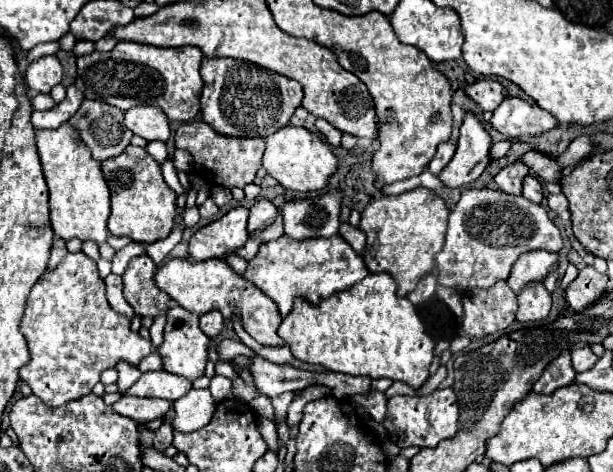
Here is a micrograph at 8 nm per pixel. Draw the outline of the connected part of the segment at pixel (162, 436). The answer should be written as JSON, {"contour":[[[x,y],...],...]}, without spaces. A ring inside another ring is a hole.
{"contour":[[[174,406],[168,411],[163,419],[163,423],[160,428],[155,432],[155,438],[153,441],[153,446],[155,449],[163,452],[167,447],[172,444],[173,434],[171,427],[171,420],[175,415]]]}

